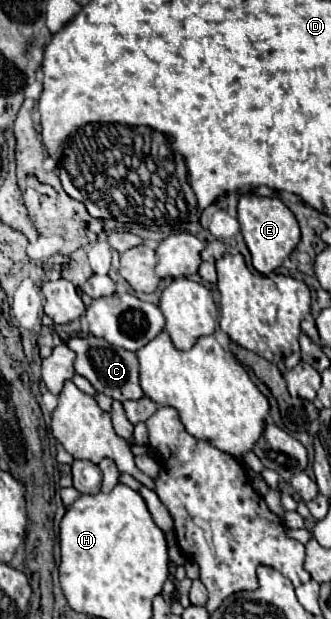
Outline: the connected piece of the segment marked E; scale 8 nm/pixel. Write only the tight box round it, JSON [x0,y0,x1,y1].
[238,194,300,276]

